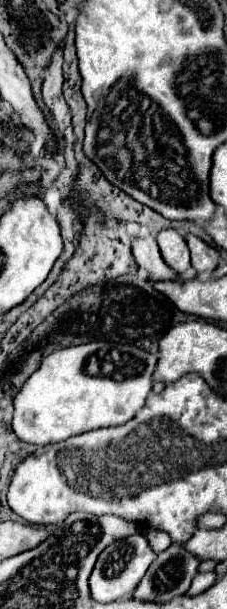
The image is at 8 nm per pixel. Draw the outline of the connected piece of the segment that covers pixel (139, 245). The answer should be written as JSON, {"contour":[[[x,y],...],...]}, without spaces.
{"contour":[[[154,235],[138,237],[132,243],[132,253],[134,253],[140,269],[148,275],[150,283],[156,283],[156,281],[186,281],[186,277],[178,275],[174,269],[170,269],[166,265]]]}

